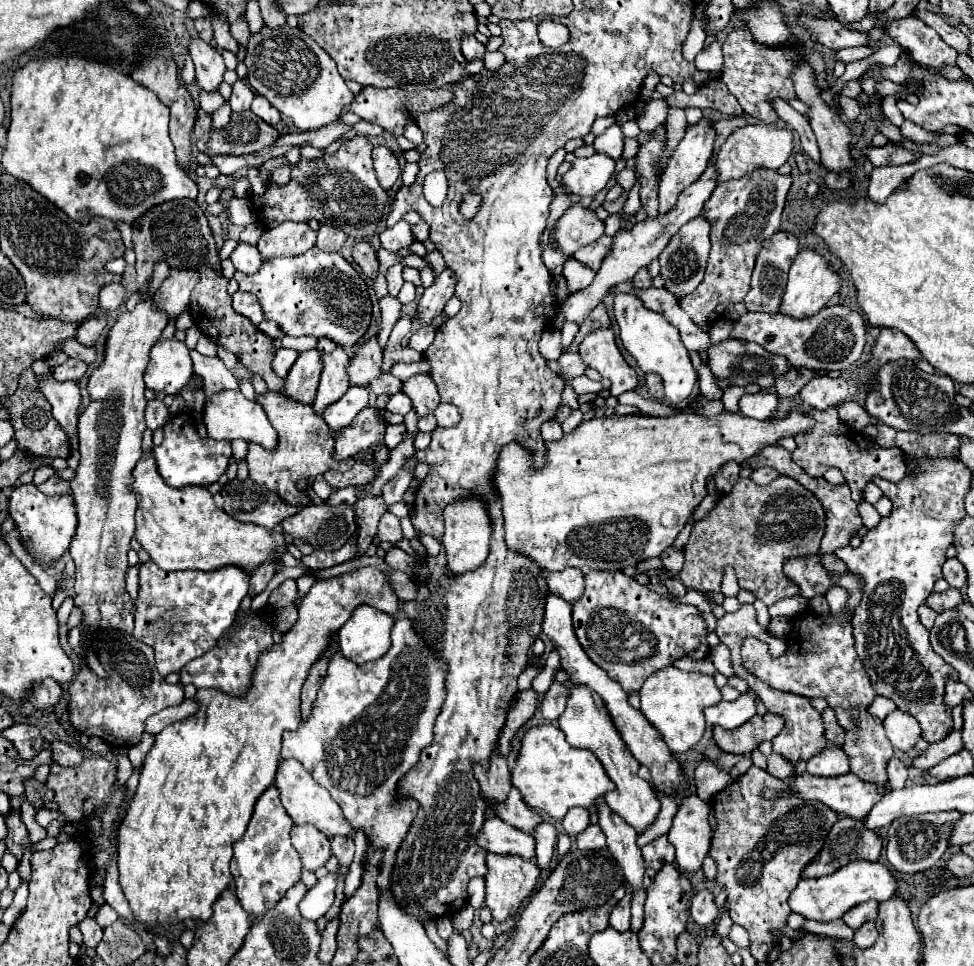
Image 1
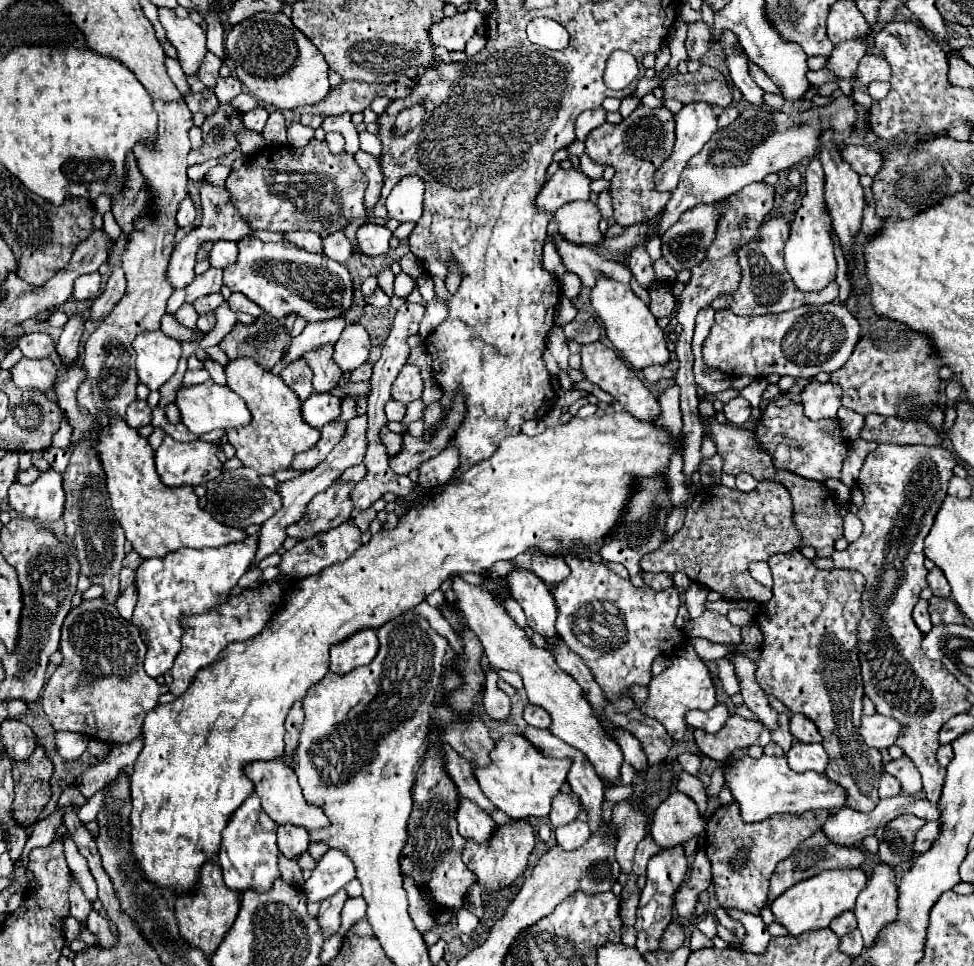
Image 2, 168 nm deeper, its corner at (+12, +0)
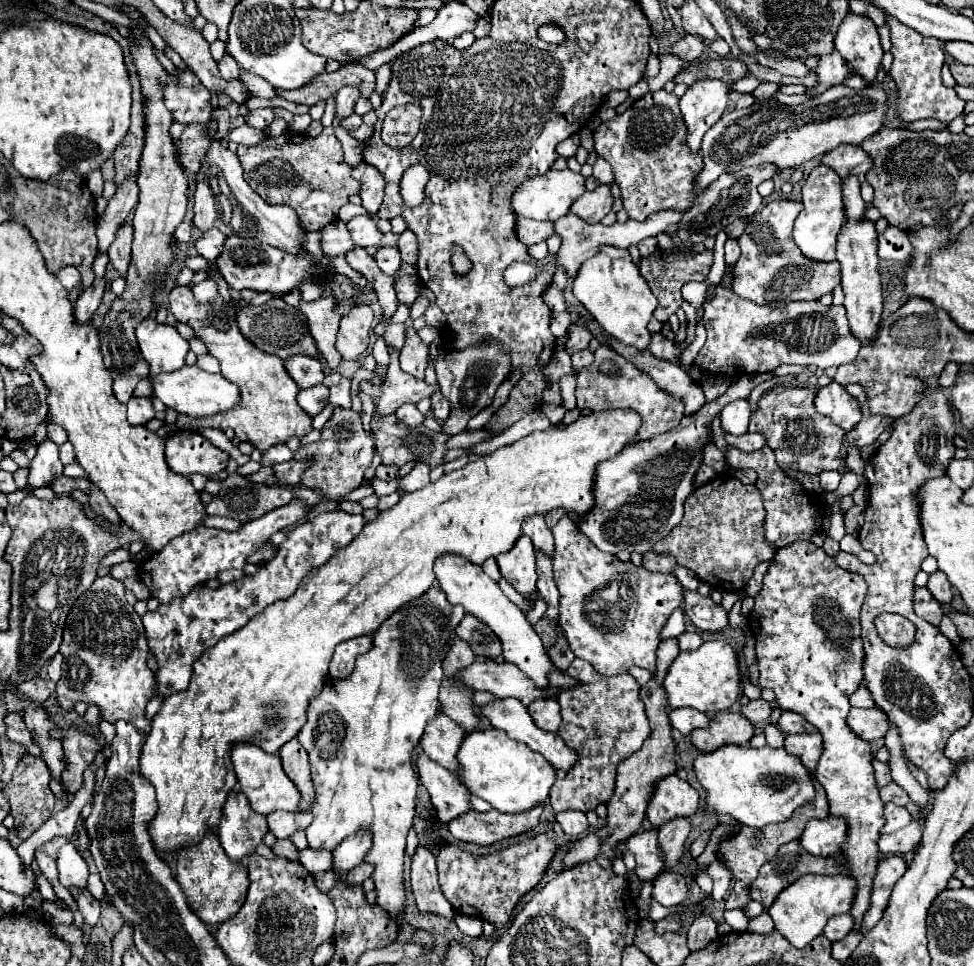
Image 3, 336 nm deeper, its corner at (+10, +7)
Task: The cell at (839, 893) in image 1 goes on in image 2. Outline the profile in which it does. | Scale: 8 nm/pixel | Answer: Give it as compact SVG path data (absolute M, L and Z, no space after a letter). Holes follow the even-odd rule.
M858 868L858 870L828 870L828 872L820 872L792 888L788 888L782 896L778 896L778 900L774 900L770 904L774 920L778 924L782 924L790 936L800 936L804 932L810 930L822 930L828 928L828 924L840 916L842 912L854 910L856 898L860 894L860 890L864 890L868 878L866 874Z

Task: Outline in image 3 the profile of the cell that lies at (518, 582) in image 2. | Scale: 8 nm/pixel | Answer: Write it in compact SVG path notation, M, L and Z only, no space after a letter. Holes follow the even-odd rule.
M522 535L508 553L498 555L496 561L498 561L502 577L518 593L530 595L530 597L538 595L538 589L536 589L536 581L538 581L536 553L534 553L532 541L526 535Z

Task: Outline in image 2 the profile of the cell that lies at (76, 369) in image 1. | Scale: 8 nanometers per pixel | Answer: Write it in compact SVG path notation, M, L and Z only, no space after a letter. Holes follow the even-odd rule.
M74 314L68 318L62 334L60 334L60 340L58 340L58 346L56 346L56 352L60 354L62 362L68 366L72 362L76 362L76 356L78 356L78 344L80 344L80 336L84 334L84 318L82 314Z

